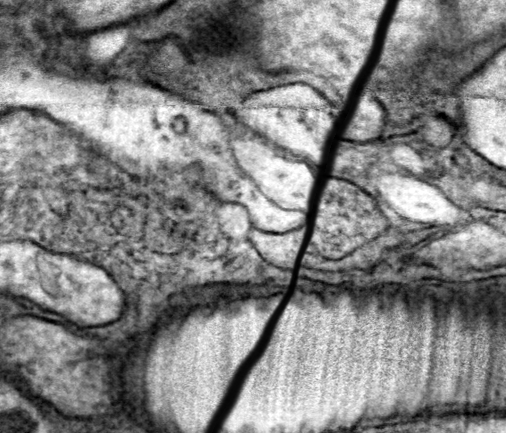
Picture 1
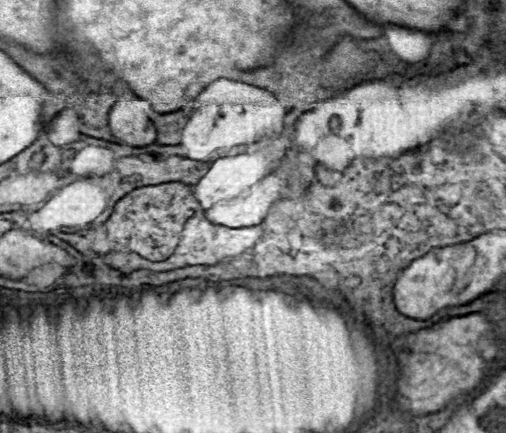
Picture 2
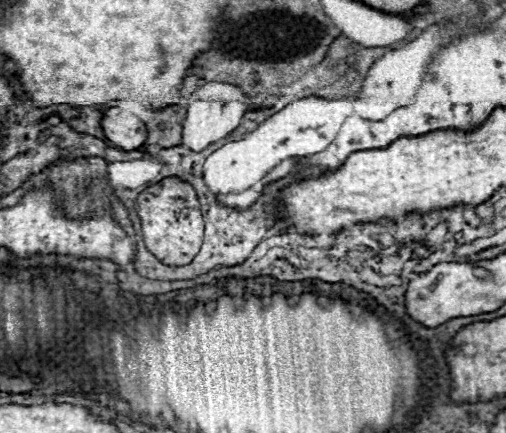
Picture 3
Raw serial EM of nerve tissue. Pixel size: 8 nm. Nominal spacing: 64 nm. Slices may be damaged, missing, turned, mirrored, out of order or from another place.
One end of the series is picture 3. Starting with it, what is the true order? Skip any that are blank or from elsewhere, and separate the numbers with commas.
3, 1, 2

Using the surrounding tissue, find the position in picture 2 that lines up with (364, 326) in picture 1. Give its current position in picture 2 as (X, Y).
(127, 331)

